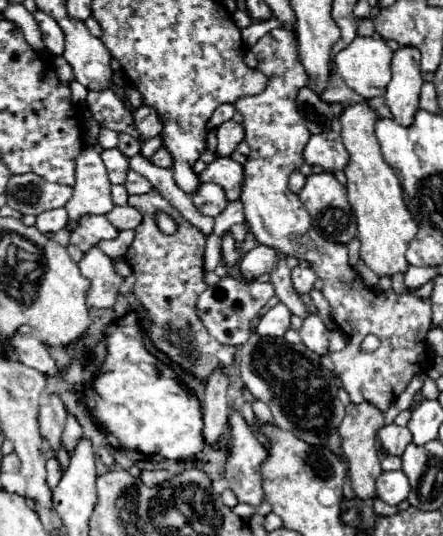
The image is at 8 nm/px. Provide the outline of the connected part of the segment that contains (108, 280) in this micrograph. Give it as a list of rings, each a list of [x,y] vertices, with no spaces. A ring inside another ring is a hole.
[[[93,247],[79,261],[79,269],[91,281],[87,295],[89,307],[111,309],[117,303],[119,287],[123,285],[123,277],[115,273],[111,257],[107,257],[99,247]]]

